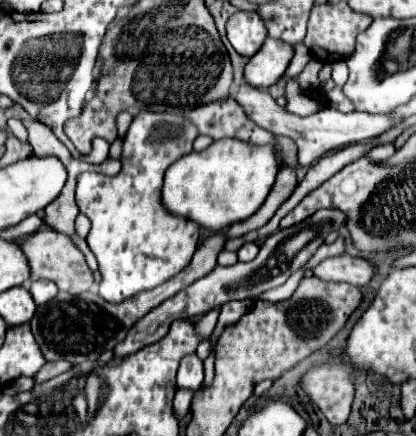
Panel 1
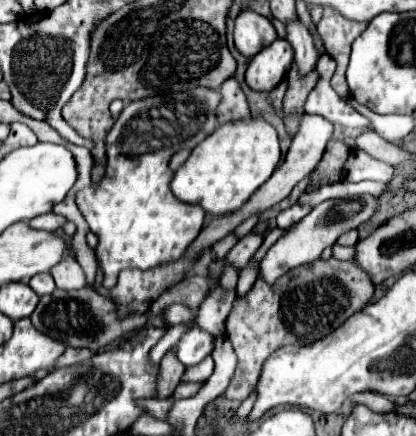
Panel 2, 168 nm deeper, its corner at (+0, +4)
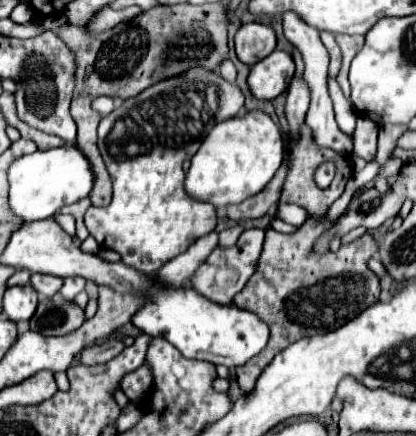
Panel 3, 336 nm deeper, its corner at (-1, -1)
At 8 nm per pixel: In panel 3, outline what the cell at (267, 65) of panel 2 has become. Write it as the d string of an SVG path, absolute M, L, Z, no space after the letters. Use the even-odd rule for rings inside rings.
M275 49L271 55L261 59L251 67L249 73L249 87L253 97L257 99L275 99L281 95L295 73L295 63L293 57L285 51Z

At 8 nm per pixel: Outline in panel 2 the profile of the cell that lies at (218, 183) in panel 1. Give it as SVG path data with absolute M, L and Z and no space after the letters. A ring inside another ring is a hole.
M250 118L236 124L222 124L204 142L200 142L192 150L188 160L174 172L170 188L178 200L186 204L198 204L204 208L204 212L212 216L224 216L228 212L240 210L242 204L248 202L248 198L272 176L274 168L278 166L278 160L280 160L278 136L276 136L276 130L266 120Z

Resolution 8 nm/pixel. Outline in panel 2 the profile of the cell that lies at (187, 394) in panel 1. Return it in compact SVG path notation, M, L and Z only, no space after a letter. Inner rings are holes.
M208 356L208 358L204 358L200 364L190 366L190 368L184 372L180 384L186 384L186 382L200 382L200 384L202 384L202 382L206 382L206 378L210 378L212 372L214 372L214 360Z

